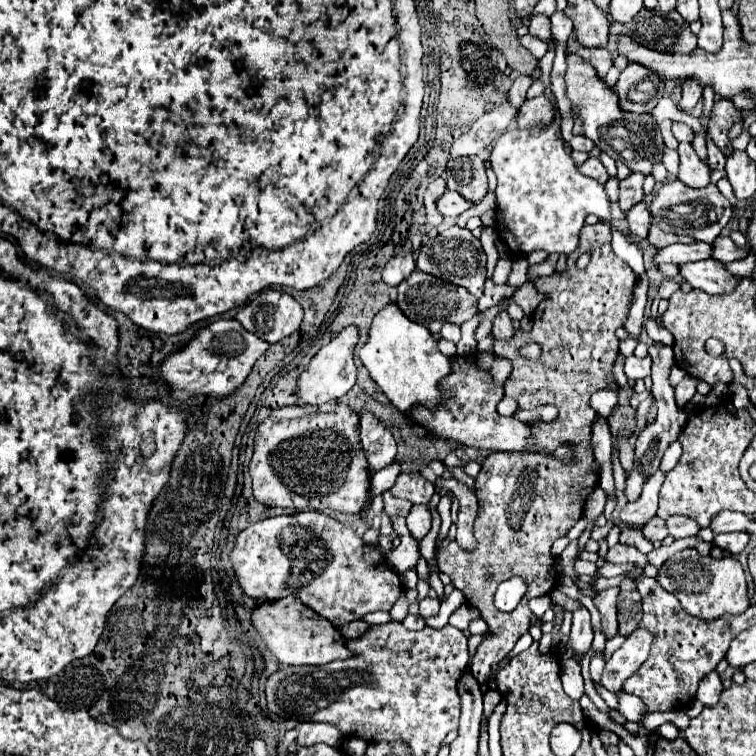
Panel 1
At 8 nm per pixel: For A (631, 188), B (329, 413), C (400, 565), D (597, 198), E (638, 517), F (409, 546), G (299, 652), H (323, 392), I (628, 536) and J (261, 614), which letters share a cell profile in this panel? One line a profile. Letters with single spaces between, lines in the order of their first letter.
A
B
C F
D
E
G J
H
I

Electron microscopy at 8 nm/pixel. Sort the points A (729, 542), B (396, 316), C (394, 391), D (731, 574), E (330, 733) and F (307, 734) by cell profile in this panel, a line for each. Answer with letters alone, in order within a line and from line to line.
A
B C
D
E F

